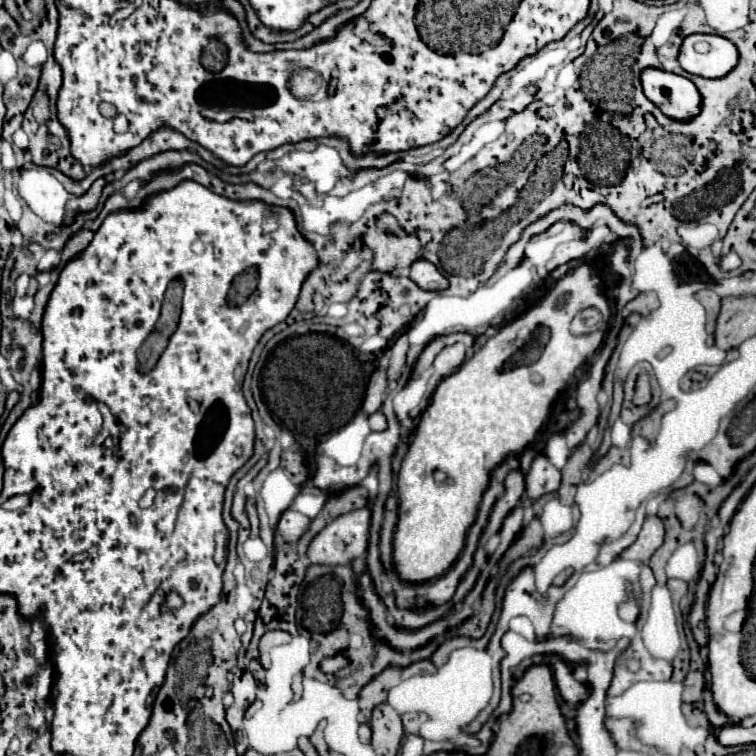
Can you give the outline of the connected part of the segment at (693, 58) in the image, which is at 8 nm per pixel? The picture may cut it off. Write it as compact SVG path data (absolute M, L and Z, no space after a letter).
M689 35L679 53L679 63L687 73L707 79L725 77L737 61L737 47L719 35Z

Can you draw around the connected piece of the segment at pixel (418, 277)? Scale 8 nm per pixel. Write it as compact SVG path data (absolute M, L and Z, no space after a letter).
M419 259L411 265L409 279L413 279L425 291L441 291L449 287L449 281L437 271L437 267L425 259Z

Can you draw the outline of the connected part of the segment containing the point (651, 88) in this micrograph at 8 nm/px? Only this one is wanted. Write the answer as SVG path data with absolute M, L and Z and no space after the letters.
M645 69L641 73L641 83L645 97L669 119L689 123L689 119L701 113L701 95L687 77L659 69Z

